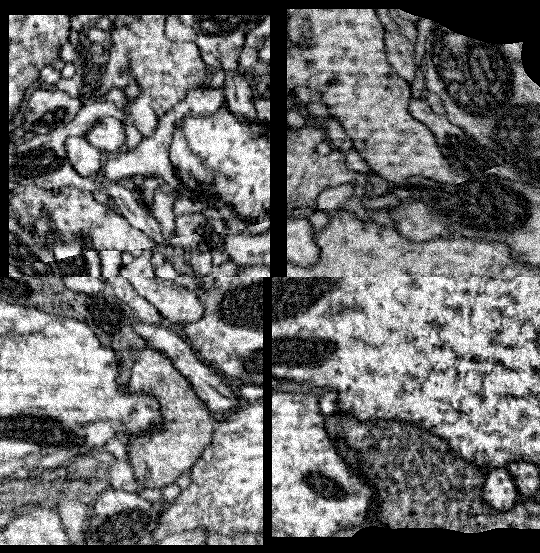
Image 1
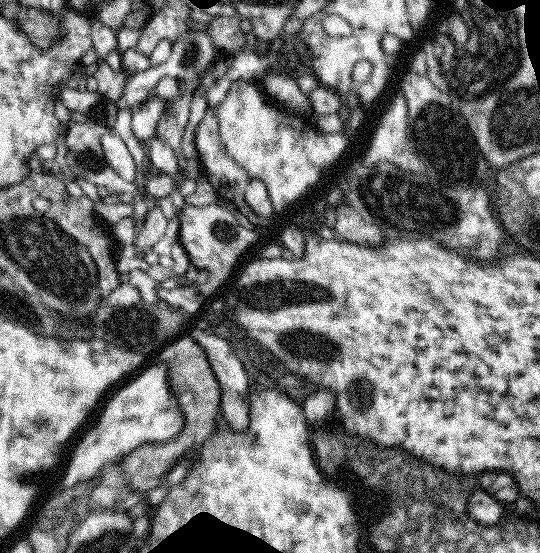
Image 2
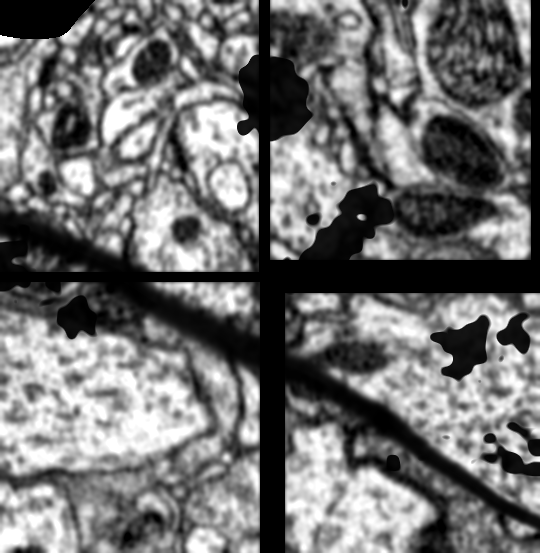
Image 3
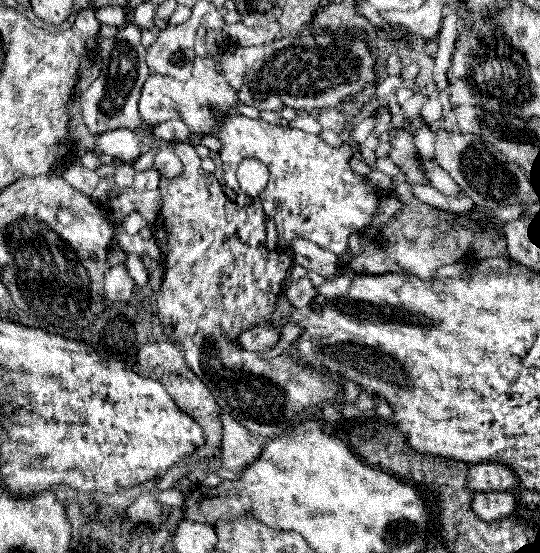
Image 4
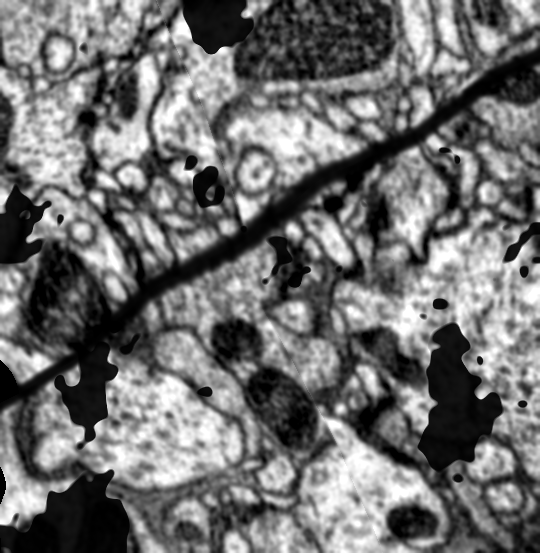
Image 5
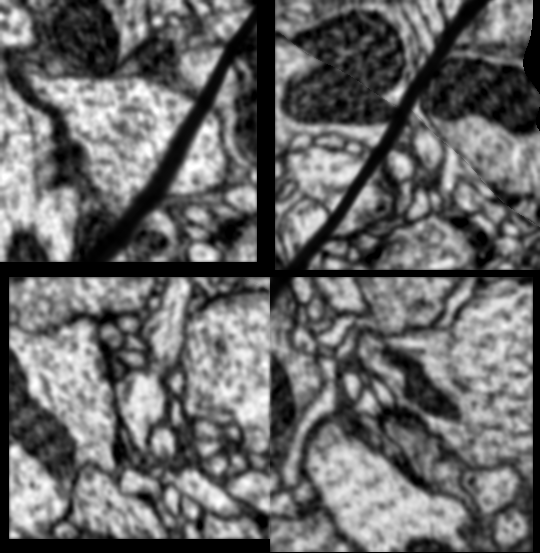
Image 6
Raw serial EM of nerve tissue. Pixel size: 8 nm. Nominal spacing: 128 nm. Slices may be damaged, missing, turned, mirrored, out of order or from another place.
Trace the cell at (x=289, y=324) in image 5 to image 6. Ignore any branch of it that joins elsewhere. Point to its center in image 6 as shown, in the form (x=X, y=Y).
(x=301, y=338)

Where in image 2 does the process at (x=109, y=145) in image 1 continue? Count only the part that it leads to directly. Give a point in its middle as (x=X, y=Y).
(x=144, y=122)

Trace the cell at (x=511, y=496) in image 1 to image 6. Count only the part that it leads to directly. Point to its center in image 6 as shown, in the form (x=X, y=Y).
(x=512, y=527)

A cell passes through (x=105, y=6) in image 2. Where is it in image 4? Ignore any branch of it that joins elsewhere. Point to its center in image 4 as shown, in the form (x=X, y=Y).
(x=113, y=16)

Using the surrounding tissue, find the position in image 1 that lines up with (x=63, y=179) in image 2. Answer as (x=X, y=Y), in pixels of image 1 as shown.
(x=24, y=183)

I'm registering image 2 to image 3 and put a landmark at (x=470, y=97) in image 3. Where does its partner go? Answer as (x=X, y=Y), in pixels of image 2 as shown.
(x=472, y=94)

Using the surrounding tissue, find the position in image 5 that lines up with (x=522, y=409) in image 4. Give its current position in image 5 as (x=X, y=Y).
(x=499, y=388)

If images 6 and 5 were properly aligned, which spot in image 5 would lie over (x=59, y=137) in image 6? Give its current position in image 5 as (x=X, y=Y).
(x=49, y=407)

